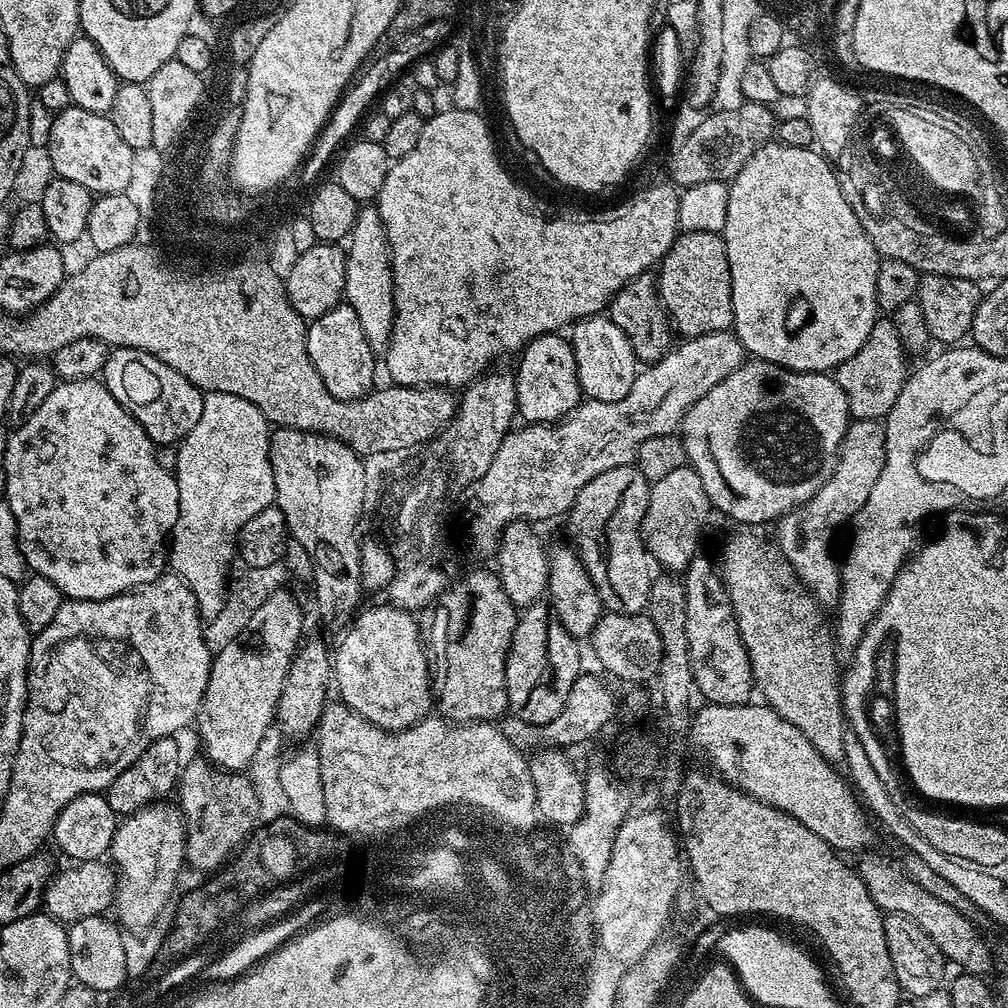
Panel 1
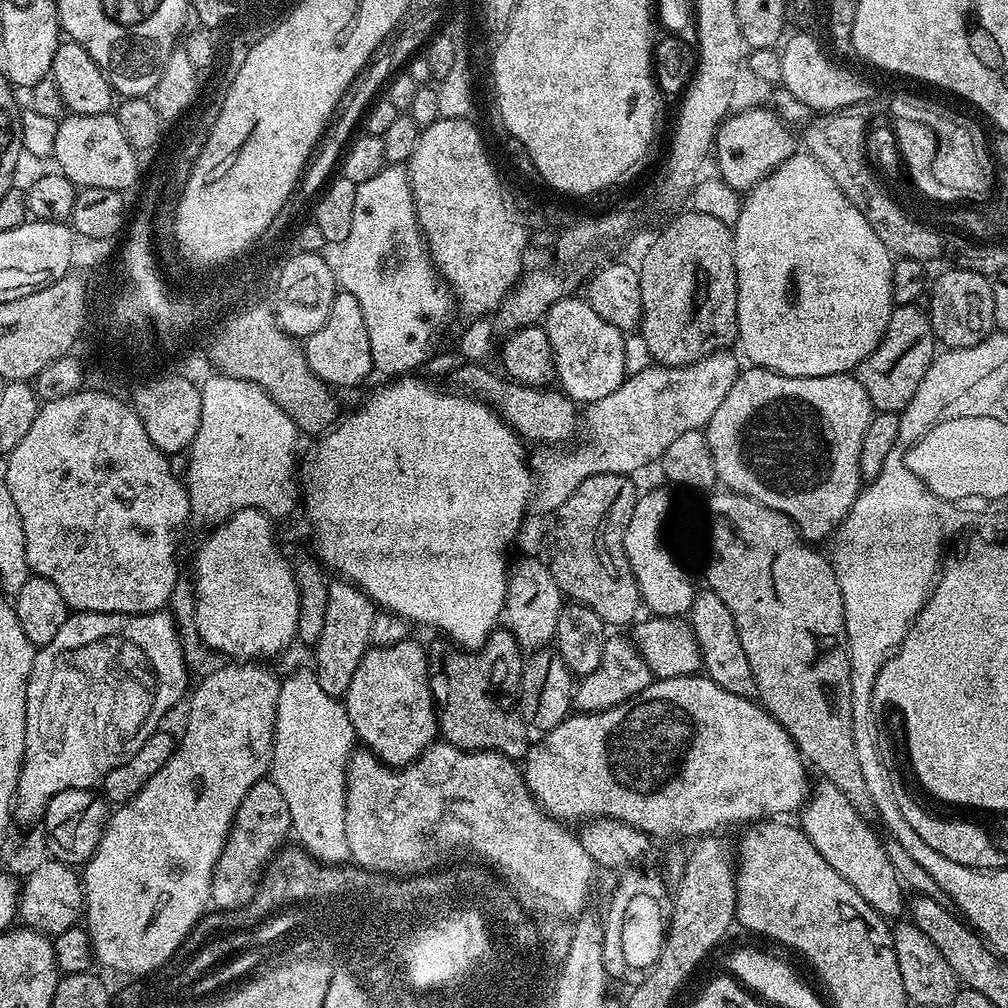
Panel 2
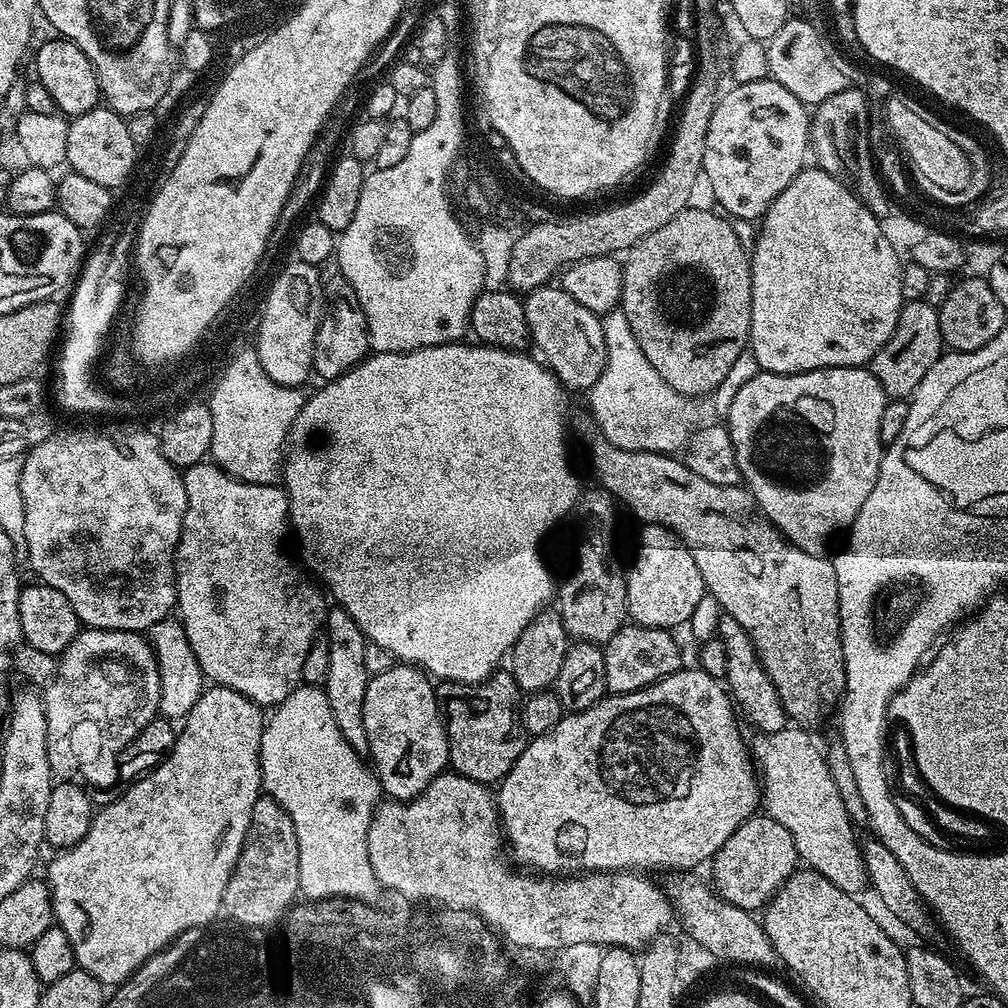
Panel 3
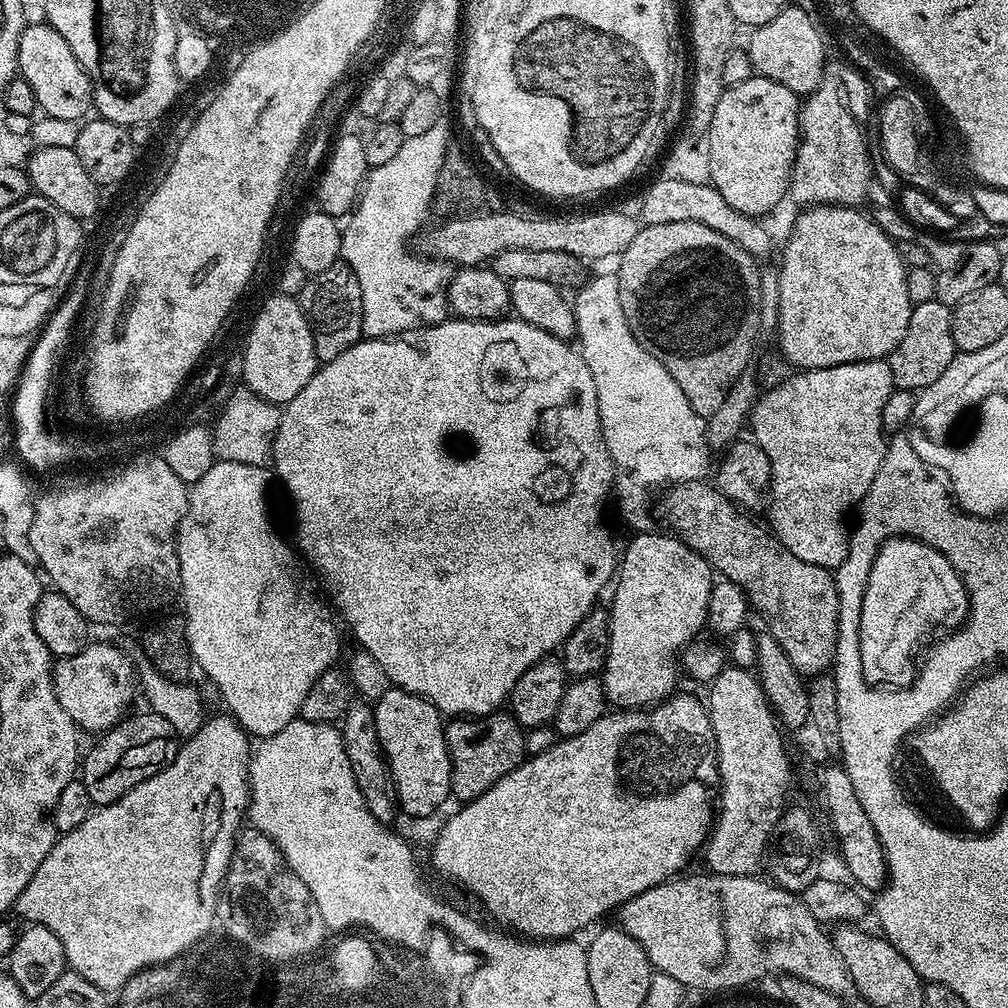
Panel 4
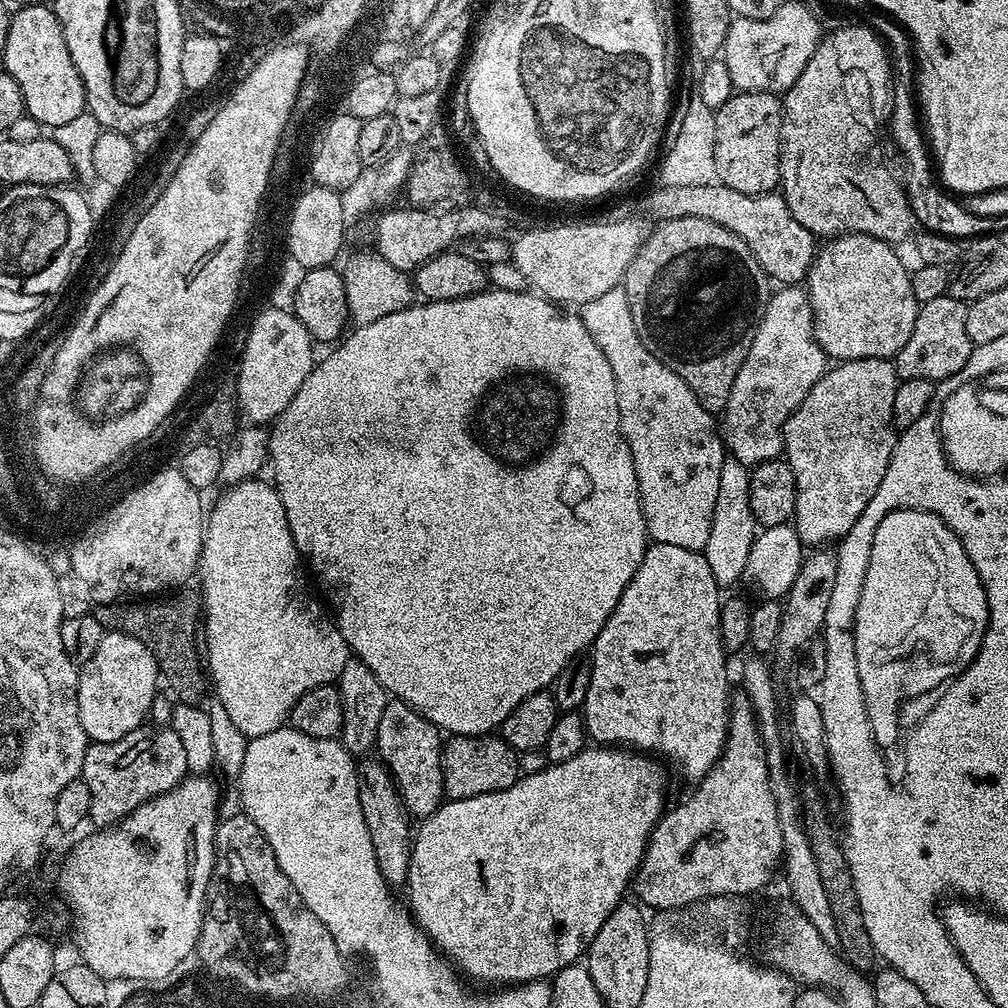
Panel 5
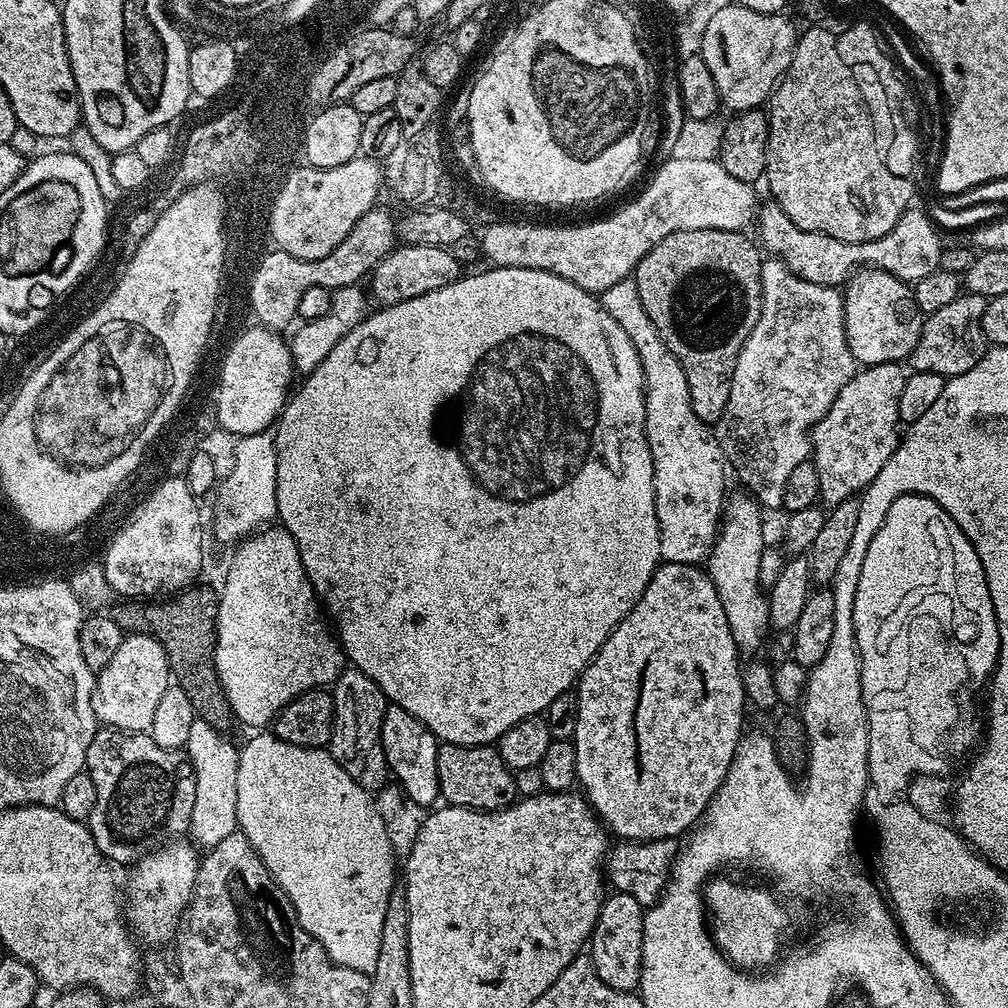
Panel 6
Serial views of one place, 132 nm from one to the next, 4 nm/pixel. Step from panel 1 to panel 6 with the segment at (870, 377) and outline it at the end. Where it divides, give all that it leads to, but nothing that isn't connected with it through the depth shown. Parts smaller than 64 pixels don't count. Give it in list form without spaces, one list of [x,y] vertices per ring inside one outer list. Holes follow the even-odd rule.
[[[965,291],[954,302],[942,306],[942,310],[927,313],[918,342],[910,357],[912,372],[938,374],[942,377],[963,376],[980,361],[986,341],[982,334],[980,319],[988,300],[983,296]],[[981,347],[981,348],[980,348]]]

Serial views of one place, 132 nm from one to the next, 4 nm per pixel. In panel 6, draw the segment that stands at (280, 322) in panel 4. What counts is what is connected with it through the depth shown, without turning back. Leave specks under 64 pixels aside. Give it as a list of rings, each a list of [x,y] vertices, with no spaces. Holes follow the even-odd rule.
[[[263,326],[245,327],[243,331],[228,345],[220,362],[219,381],[215,388],[217,422],[221,429],[225,428],[235,438],[253,436],[259,432],[267,432],[279,421],[284,405],[290,399],[290,389],[293,387],[292,349],[289,341],[284,340],[279,331]]]

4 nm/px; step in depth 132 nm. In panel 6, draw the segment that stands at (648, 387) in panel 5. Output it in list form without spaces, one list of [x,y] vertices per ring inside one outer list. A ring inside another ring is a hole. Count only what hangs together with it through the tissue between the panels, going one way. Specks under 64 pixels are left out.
[[[635,279],[614,282],[610,290],[599,293],[600,305],[626,330],[630,342],[634,342],[634,350],[638,350],[638,358],[644,371],[644,405],[646,406],[646,442],[650,446],[650,458],[654,466],[654,510],[658,518],[660,559],[669,564],[705,563],[716,542],[724,508],[724,472],[726,461],[720,452],[720,444],[716,433],[709,425],[694,414],[694,406],[690,406],[690,390],[686,382],[686,374],[666,350],[666,342],[654,330],[654,322],[650,322],[650,314],[642,310],[642,298],[638,298],[638,286]]]

